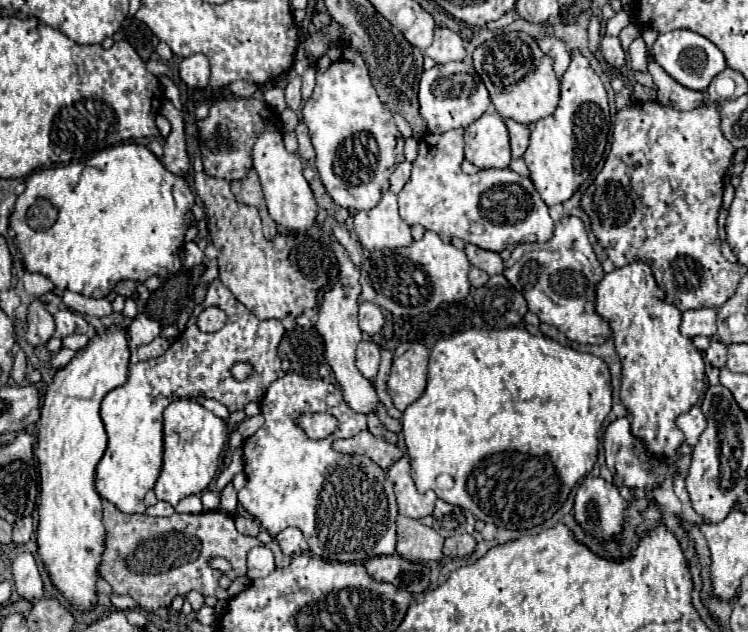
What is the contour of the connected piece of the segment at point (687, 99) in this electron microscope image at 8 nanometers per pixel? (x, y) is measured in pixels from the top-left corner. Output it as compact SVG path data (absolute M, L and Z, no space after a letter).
M647 29L643 33L643 41L647 45L647 71L651 73L653 83L657 87L657 101L667 107L675 107L679 111L691 111L699 107L703 103L703 95L699 91L681 87L681 83L677 83L675 79L669 79L669 75L665 75L665 71L661 71L661 67L657 67L657 63L653 61L651 47L655 39L657 39L655 29Z

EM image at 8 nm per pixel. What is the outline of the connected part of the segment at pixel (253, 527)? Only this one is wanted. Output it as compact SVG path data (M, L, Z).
M237 517L235 519L235 525L237 525L239 533L249 535L249 537L257 537L259 535L259 529L261 529L259 521L253 519L253 517Z

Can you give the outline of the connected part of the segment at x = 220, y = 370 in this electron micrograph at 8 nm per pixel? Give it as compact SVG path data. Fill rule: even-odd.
M215 279L207 289L205 301L193 309L185 331L167 353L129 365L127 383L105 395L101 403L101 419L109 445L95 471L97 493L123 513L145 513L143 497L153 489L163 465L163 411L167 405L177 399L205 397L223 403L233 413L241 411L247 403L259 401L267 385L285 375L277 355L283 333L285 329L279 319L257 319L243 303L233 299L233 293L219 279ZM211 305L225 309L229 319L217 333L199 333L195 319ZM237 361L249 361L255 369L253 377L247 381L235 381L229 367Z

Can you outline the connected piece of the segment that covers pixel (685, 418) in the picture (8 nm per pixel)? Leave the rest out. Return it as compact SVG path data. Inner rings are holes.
M695 405L689 413L681 415L677 419L677 427L683 431L685 443L693 447L699 441L699 435L705 431L705 415L703 415L701 407Z

